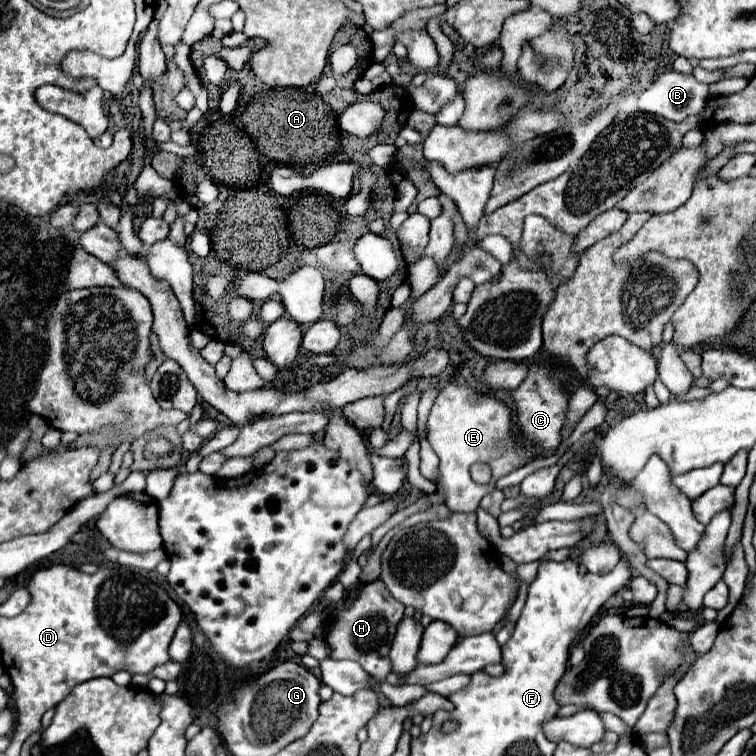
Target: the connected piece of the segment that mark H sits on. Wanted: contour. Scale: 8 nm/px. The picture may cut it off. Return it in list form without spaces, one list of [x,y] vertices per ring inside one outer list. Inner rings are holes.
[[[375,580],[371,584],[365,584],[353,602],[349,610],[343,610],[335,620],[329,622],[327,626],[327,644],[331,648],[331,658],[333,660],[355,660],[363,666],[365,662],[367,670],[373,678],[385,682],[385,676],[391,672],[391,660],[389,660],[389,646],[395,634],[397,622],[403,618],[405,606],[399,604],[385,588],[381,580]]]

